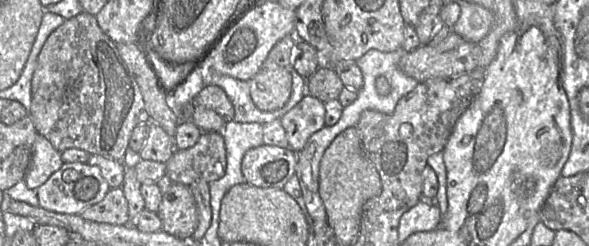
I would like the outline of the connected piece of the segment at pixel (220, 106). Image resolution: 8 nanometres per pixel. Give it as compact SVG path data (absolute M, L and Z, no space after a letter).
M207 84L193 99L184 113L178 113L179 122L191 120L195 107L205 107L217 112L226 121L233 121L234 107L225 91L216 85Z

